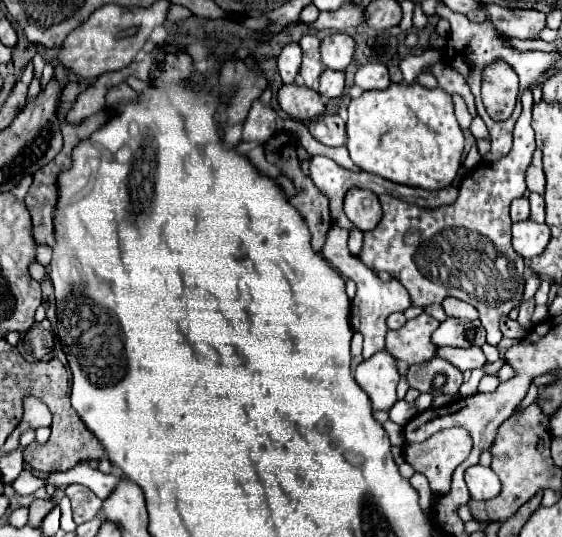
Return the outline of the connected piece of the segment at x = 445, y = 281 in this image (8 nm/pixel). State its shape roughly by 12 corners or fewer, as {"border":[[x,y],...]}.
{"border":[[531,89],[511,151],[451,205],[379,195],[359,259],[415,307],[461,299],[487,343],[519,305],[509,205],[535,151]]}

